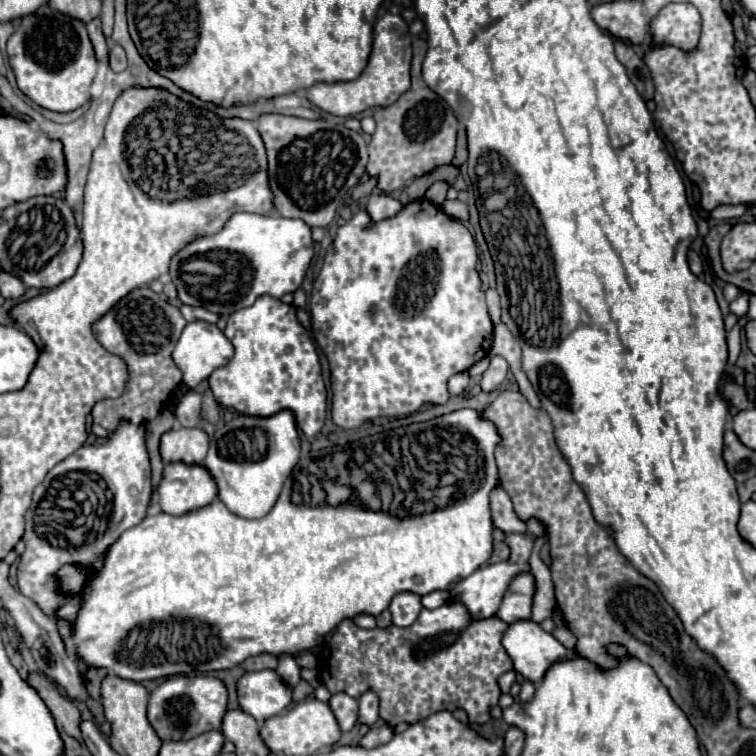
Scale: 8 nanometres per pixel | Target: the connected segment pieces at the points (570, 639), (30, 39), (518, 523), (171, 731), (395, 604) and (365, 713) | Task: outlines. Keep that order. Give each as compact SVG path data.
M561 625L561 627L557 627L555 631L553 631L553 637L559 641L559 643L563 643L569 651L573 651L575 649L575 635L565 627L565 625Z
M41 5L35 13L19 19L17 29L7 41L7 57L17 87L39 107L69 113L91 99L89 87L97 73L97 57L81 19L67 17L49 5Z
M495 485L491 489L489 501L491 501L491 519L493 519L493 525L497 529L501 529L503 533L521 533L521 531L525 531L525 523L513 513L511 499L499 485Z
M175 675L165 679L149 697L147 717L163 741L193 739L205 731L221 729L221 715L227 711L227 689L217 677Z
M409 591L397 593L389 605L389 611L393 615L393 625L397 625L397 627L409 627L417 619L421 609L423 609L421 597L415 593L409 593Z
M367 691L359 697L359 721L373 725L379 719L379 699L373 691Z

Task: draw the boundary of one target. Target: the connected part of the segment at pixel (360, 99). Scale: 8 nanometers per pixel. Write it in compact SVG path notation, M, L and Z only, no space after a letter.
M387 13L377 19L373 27L373 51L363 73L353 81L339 83L315 83L307 89L307 99L311 105L319 107L325 113L337 117L357 115L369 107L389 107L393 105L407 89L411 87L412 46L409 27L403 17Z

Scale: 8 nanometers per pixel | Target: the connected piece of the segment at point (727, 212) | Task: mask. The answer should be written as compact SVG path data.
M722 205L710 212L710 217L718 220L731 220L739 218L746 213L748 206L746 205Z

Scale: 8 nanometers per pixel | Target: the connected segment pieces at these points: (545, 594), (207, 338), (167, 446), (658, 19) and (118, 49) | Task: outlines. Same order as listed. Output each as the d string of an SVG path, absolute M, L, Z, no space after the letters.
M544 534L535 541L529 557L529 569L531 569L531 575L535 577L535 595L533 595L533 607L531 607L531 619L535 623L541 623L543 619L551 617L555 611L555 591L551 583L551 571L540 558L540 551L546 543Z
M205 321L187 323L177 345L175 345L175 349L173 349L173 359L183 373L183 383L187 387L199 385L203 379L207 379L213 373L213 369L223 367L231 357L233 357L231 341L223 335L223 331L217 329L217 325L211 325L211 323L205 323Z
M201 427L171 429L161 437L161 457L165 463L183 461L201 465L209 449L209 435Z
M669 3L649 23L651 45L671 45L685 53L697 49L701 33L699 11L691 3Z
M115 43L113 49L109 51L109 65L113 71L123 71L127 67L127 57L125 57L125 49Z

